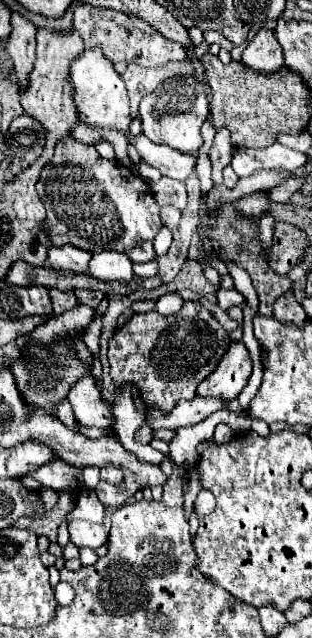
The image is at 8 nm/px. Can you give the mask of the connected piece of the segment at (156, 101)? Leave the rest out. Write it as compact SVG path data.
M175 76L165 80L153 94L143 98L139 104L139 114L143 120L143 134L153 142L167 144L179 152L197 152L203 144L201 124L209 116L209 98L203 84L195 76Z

